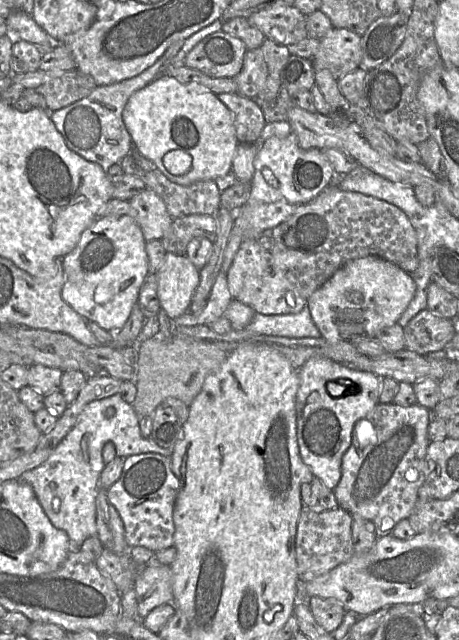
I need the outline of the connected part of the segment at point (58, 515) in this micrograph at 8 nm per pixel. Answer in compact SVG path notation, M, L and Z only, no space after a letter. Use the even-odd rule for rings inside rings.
M120 393L88 403L78 416L75 426L55 448L49 458L38 467L24 472L18 479L29 483L39 500L44 512L54 527L66 531L71 543L71 549L80 547L90 536L97 536L96 498L99 490L100 474L106 464L103 461L102 450L107 442L113 442L118 457L128 457L142 453L158 453L171 457L171 450L159 446L151 437L142 436L139 416L133 405L126 402ZM109 407L115 409L115 415L107 418L105 412Z

